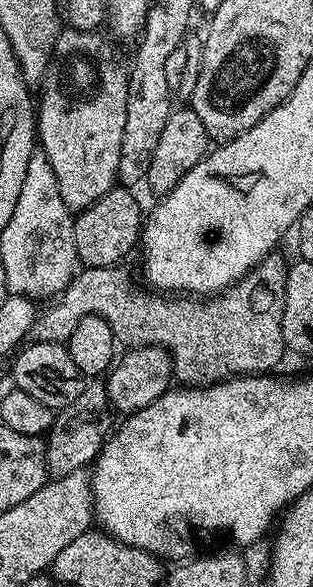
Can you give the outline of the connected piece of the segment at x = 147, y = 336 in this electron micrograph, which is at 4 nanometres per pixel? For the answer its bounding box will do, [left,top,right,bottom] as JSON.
[28,252,288,388]

